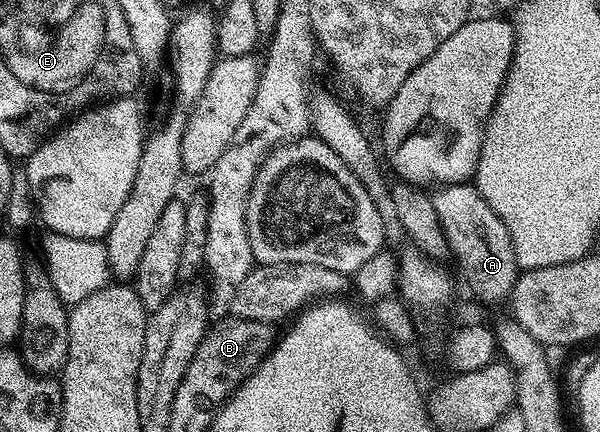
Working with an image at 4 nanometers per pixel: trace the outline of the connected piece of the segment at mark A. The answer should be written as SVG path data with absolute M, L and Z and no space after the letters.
M472 182L447 183L438 186L432 192L432 197L435 205L435 217L439 217L439 225L443 225L443 237L448 254L451 259L453 255L462 277L465 278L466 285L473 290L472 298L484 305L504 304L512 293L512 287L519 274L515 249L511 245L511 233L507 233L507 225L503 225L503 221L497 216L495 209L491 209L491 205L487 205L487 201Z

